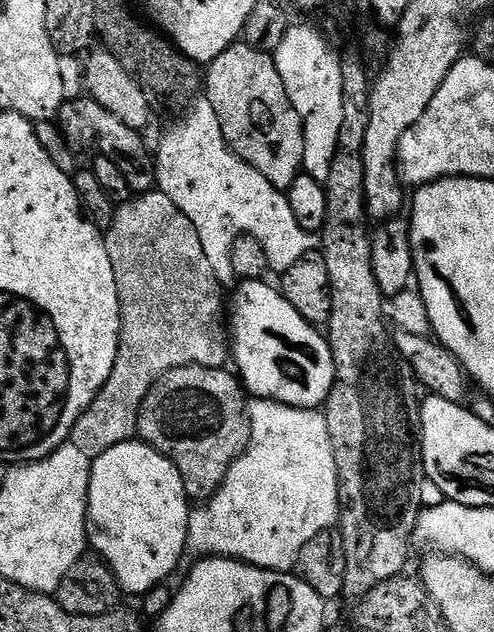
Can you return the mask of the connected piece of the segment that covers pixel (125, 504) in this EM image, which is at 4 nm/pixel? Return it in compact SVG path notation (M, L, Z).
M131 438L123 442L123 444L117 444L112 446L112 450L104 450L104 454L93 457L90 465L90 489L88 490L88 510L86 511L86 535L87 541L91 546L91 549L113 570L114 576L117 578L119 587L125 593L136 594L136 596L145 595L155 585L161 584L168 580L168 576L175 570L176 566L180 562L180 558L187 549L187 528L190 525L190 513L192 506L190 503L190 497L187 494L186 483L184 478L180 474L180 470L176 470L176 466L168 458L164 458L164 454L160 454L152 446L142 443L137 438Z

